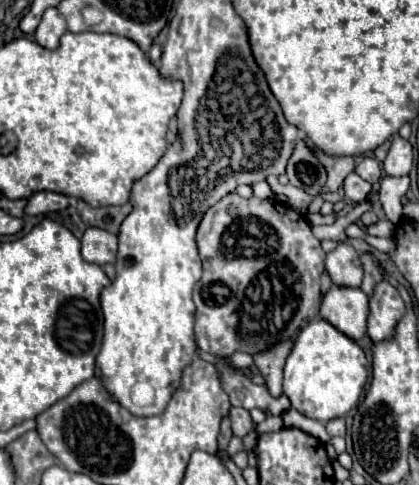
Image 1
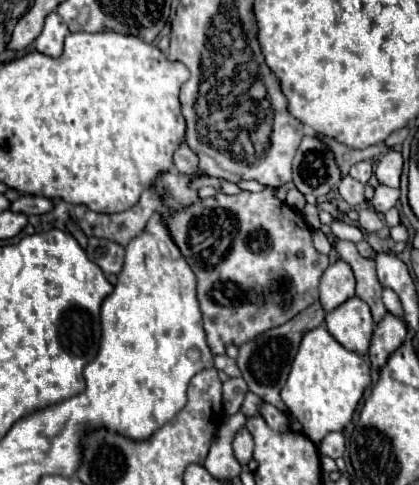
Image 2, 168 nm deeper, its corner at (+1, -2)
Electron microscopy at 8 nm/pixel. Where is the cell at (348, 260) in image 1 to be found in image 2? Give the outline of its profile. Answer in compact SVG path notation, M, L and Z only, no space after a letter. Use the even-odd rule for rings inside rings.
M337 260L325 270L321 278L319 302L325 312L331 312L351 296L355 296L355 276L347 262Z

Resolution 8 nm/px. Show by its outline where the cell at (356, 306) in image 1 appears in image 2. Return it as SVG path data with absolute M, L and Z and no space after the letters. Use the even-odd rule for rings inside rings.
M357 296L329 312L325 316L325 324L327 330L331 330L331 334L343 342L343 346L347 346L347 350L355 350L361 356L369 352L375 322L371 318L369 306Z

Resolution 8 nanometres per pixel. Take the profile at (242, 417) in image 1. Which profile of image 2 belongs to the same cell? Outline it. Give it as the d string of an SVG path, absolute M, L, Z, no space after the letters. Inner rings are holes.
M243 428L235 440L233 440L233 452L239 464L249 464L249 460L253 458L253 438L249 434L247 428Z

